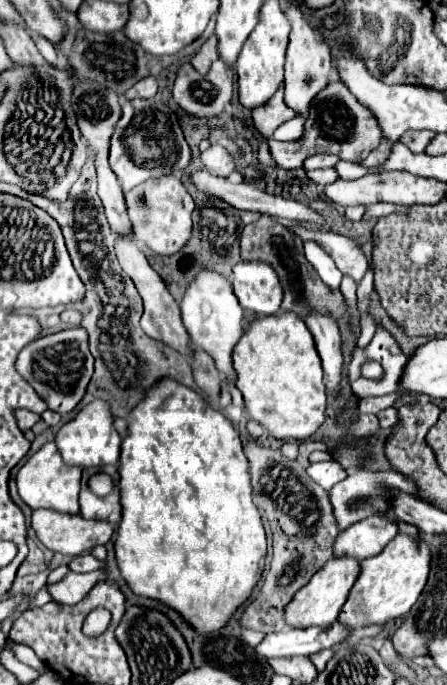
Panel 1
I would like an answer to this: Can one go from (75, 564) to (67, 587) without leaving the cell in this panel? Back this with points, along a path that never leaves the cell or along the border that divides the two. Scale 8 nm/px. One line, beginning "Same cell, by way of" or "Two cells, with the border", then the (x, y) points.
Two cells, with the border (69, 571), (75, 573), (88, 573), (93, 572), (94, 570), (102, 569)

